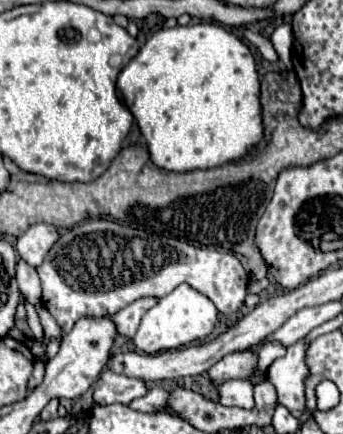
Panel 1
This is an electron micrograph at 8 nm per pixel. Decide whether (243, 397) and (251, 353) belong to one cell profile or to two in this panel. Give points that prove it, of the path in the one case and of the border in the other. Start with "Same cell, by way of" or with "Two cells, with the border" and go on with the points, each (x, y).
Two cells, with the border (216, 387), (222, 384), (224, 380), (251, 379)

